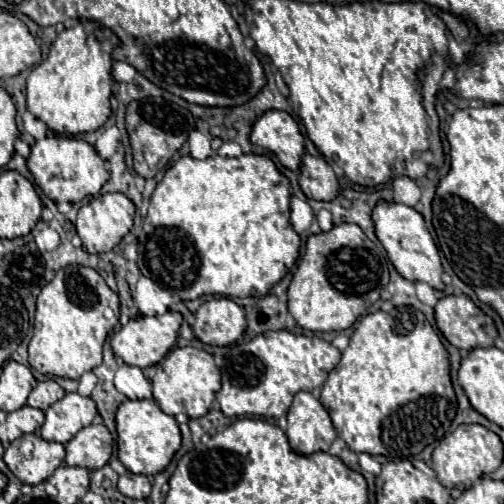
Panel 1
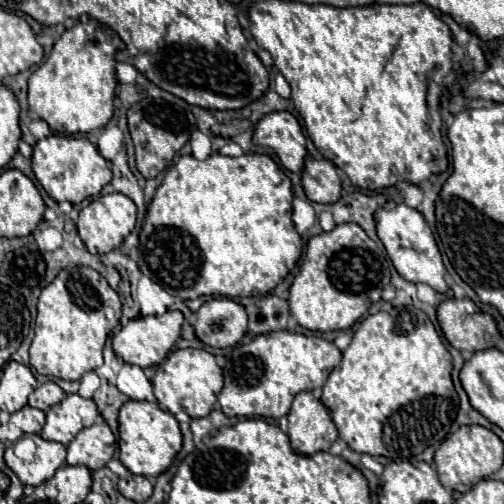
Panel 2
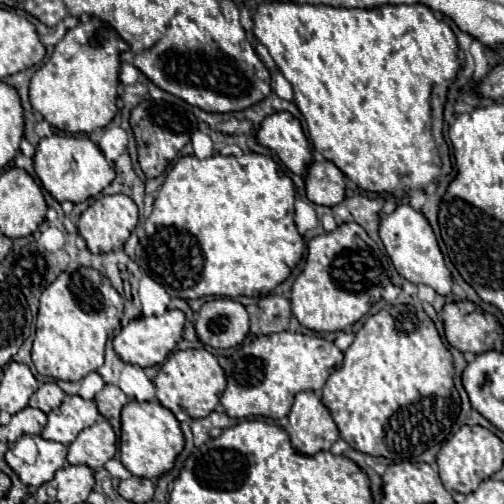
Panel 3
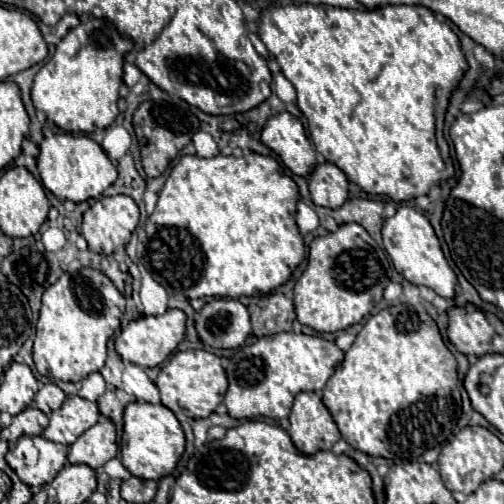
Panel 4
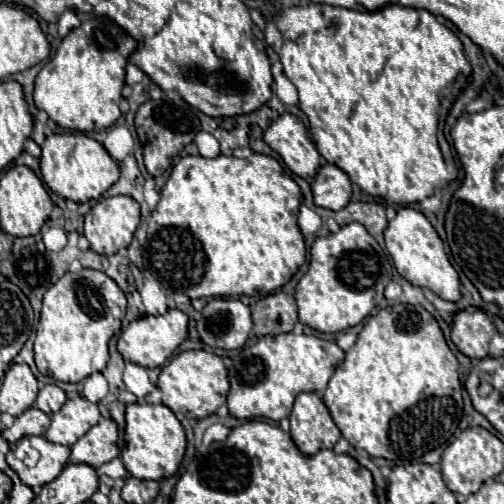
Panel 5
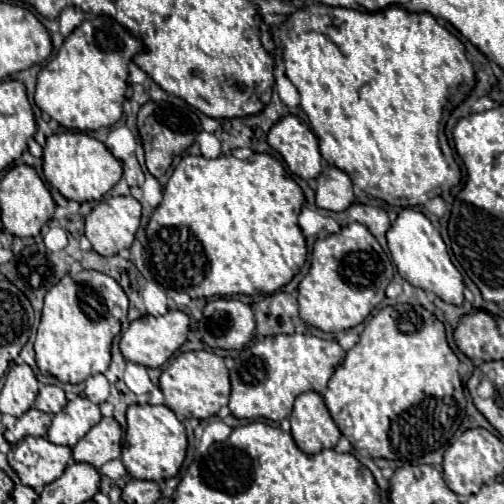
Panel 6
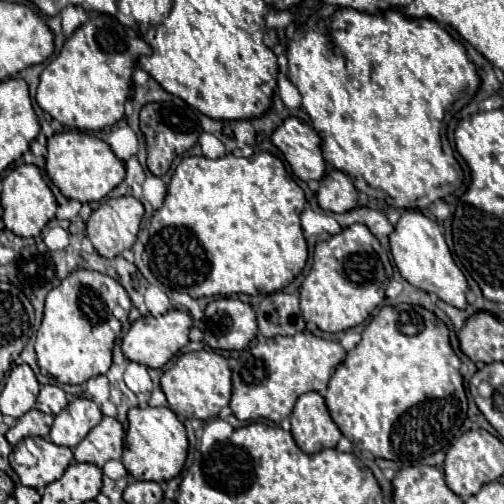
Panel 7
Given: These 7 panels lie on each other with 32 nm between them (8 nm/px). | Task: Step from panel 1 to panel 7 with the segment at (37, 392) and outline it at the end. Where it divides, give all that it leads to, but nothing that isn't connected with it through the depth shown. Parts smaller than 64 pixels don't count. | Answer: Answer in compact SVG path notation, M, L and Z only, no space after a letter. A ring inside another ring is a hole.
M42 386L38 400L36 400L36 410L46 412L46 414L60 414L68 406L68 398L62 388L58 386Z

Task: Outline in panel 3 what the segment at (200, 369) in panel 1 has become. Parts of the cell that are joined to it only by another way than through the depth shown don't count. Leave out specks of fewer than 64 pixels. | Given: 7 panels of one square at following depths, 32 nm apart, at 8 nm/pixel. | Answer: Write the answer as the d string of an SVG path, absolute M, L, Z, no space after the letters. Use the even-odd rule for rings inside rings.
M176 350L160 368L154 378L158 400L164 408L178 414L180 408L190 418L206 418L220 404L220 396L226 390L226 376L218 364L218 358L206 350Z

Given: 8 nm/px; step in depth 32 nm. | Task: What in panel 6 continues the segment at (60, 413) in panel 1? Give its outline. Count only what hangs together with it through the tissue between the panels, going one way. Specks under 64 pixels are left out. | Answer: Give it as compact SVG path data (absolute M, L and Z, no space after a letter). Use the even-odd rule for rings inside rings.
M76 396L58 414L54 414L52 424L48 428L48 440L72 448L78 444L78 440L86 436L92 426L100 422L100 418L100 408L94 402Z

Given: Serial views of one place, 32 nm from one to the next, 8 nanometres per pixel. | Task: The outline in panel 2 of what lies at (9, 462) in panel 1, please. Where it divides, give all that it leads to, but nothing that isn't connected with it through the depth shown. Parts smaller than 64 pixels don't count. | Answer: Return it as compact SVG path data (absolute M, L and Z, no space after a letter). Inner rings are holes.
M32 434L30 438L36 442L36 458L34 458L34 462L22 462L20 458L14 456L12 448L6 450L4 460L12 468L12 472L20 478L22 484L40 486L42 482L50 480L60 466L64 466L64 462L66 462L66 446L58 444L58 442L44 440L38 434Z

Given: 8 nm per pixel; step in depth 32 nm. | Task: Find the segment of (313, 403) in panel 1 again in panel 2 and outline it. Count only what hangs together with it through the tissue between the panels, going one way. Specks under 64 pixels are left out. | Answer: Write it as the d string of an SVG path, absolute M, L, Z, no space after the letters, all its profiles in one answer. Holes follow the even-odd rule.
M298 392L294 402L292 402L292 408L290 408L290 414L288 414L288 436L290 436L290 444L296 452L300 454L306 454L306 456L312 456L320 450L330 450L332 442L338 438L338 430L330 418L330 412L326 410L326 406L312 394L312 392Z

